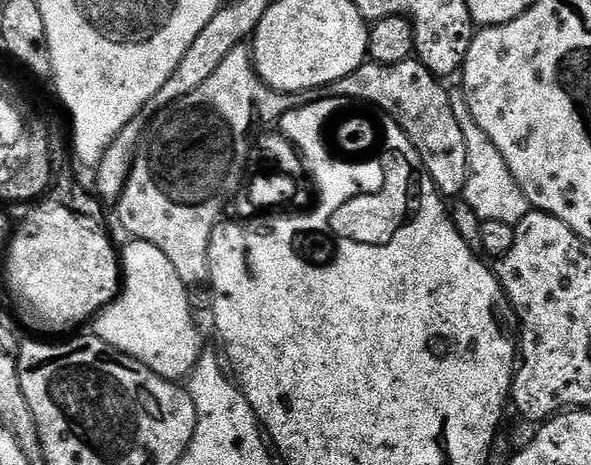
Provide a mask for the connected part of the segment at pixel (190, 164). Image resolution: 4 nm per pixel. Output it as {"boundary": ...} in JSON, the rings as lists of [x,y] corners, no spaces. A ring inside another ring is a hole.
{"boundary":[[[247,44],[234,47],[226,59],[222,59],[218,71],[198,87],[198,91],[190,91],[181,101],[169,105],[167,109],[157,112],[156,118],[145,128],[142,140],[136,147],[136,155],[132,158],[132,170],[124,190],[120,192],[119,201],[115,202],[116,217],[120,225],[129,234],[129,238],[154,243],[170,263],[174,263],[174,271],[189,287],[204,285],[208,280],[208,240],[213,230],[214,215],[229,208],[232,196],[241,192],[246,180],[248,150],[250,138],[259,134],[263,125],[275,126],[280,118],[293,110],[293,101],[303,105],[305,101],[315,101],[325,94],[335,94],[351,101],[367,103],[382,113],[387,113],[400,124],[400,129],[412,141],[412,146],[418,151],[423,169],[430,175],[434,187],[445,199],[456,199],[463,194],[468,178],[468,156],[466,155],[466,139],[462,135],[462,127],[458,127],[458,119],[454,119],[454,107],[450,107],[449,90],[443,89],[441,82],[421,61],[409,59],[393,65],[374,65],[365,63],[359,65],[350,75],[338,79],[332,85],[321,89],[302,91],[290,97],[283,97],[265,84],[256,74],[252,64],[252,55]],[[200,213],[200,221],[190,217]]]}

